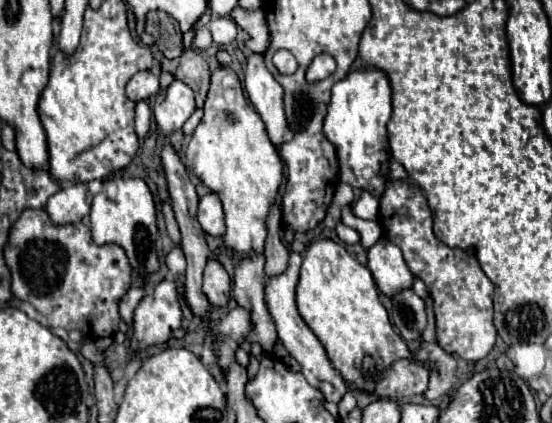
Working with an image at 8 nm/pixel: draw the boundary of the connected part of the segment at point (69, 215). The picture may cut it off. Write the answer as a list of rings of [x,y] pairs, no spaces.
[[[84,182],[70,184],[52,194],[46,202],[46,212],[54,224],[82,222],[92,206],[92,194]]]

